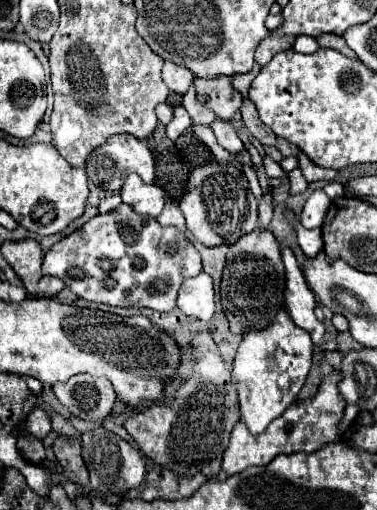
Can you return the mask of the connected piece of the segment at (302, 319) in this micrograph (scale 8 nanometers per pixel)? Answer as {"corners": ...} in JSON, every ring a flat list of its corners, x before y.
{"corners":[[281,245,281,255,287,271,287,289,285,289,285,309,293,323,305,331,311,333,313,343,317,345,325,333,323,323,317,321,313,309,315,309,315,295,307,287,303,273,299,269,299,263,291,251,291,247]]}

